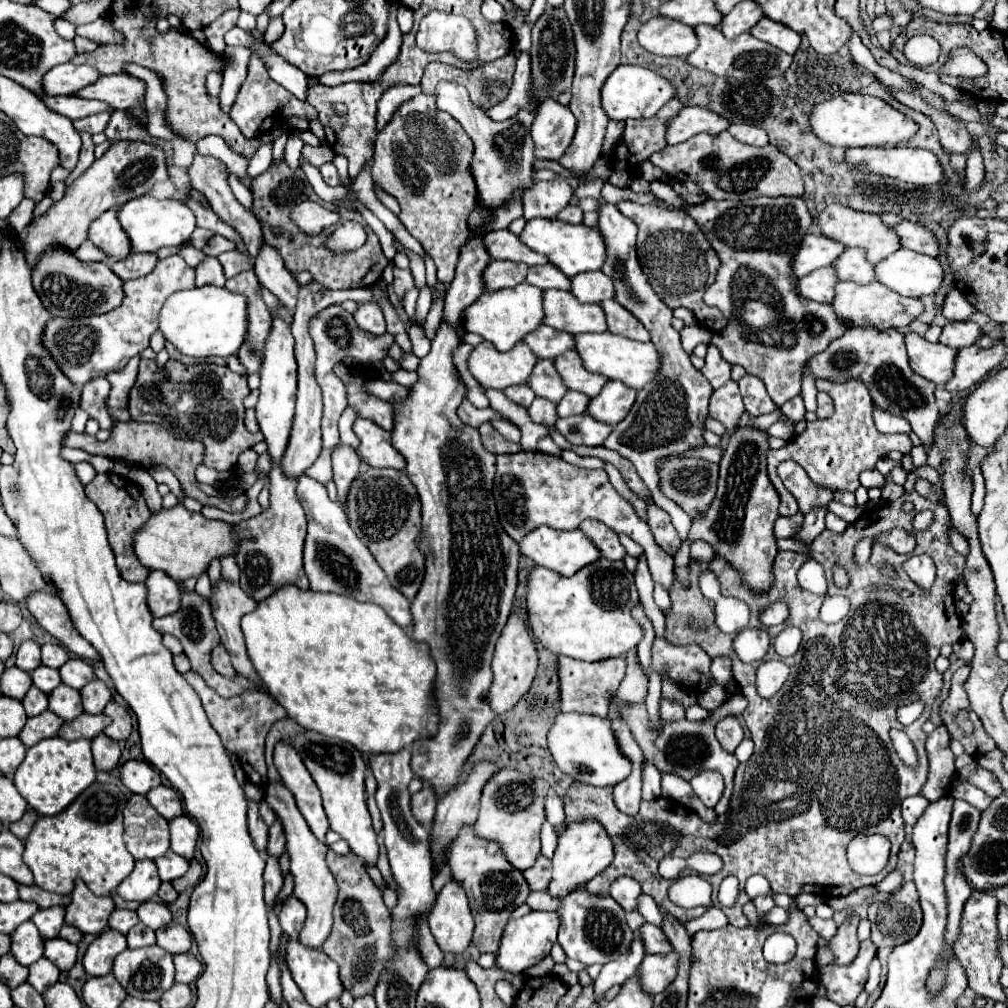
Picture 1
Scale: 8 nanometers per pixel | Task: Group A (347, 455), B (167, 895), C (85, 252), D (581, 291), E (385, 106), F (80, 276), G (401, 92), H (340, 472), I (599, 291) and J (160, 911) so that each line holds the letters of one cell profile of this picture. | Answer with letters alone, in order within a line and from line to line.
A H
B
C
D I
E G
F
J

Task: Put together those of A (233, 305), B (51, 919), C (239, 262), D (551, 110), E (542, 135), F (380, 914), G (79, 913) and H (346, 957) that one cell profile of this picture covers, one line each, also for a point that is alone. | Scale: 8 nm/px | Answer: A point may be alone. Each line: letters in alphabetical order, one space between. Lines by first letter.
A
B
C
D E
F H
G

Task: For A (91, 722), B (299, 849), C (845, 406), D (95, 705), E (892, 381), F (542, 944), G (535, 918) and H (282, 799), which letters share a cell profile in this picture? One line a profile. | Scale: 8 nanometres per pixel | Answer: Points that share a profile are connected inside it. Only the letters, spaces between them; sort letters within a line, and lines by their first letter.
A
B H
C
D
E
F G

